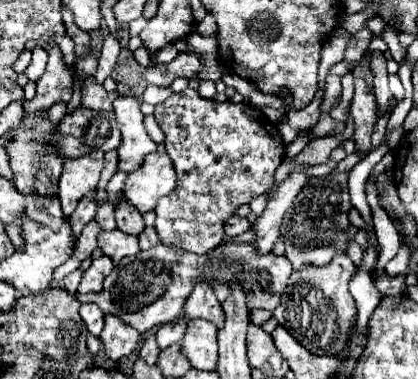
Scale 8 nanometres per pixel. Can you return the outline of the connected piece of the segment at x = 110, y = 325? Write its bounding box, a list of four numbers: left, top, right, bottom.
[100,315,140,361]

